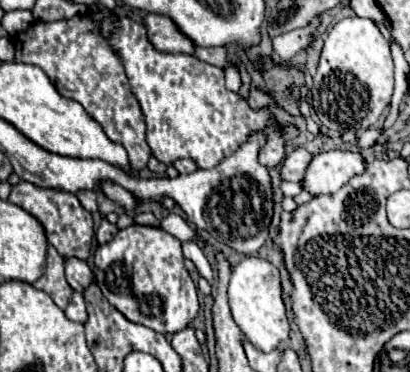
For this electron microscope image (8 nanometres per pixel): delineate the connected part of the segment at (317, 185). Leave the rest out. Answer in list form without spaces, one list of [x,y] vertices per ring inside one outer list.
[[[325,151],[313,157],[303,179],[305,191],[327,195],[341,189],[351,177],[365,171],[365,157],[357,151]]]

